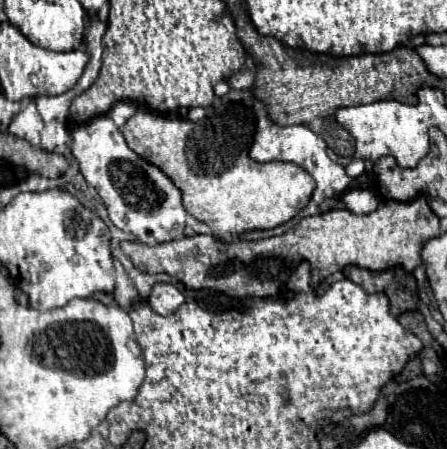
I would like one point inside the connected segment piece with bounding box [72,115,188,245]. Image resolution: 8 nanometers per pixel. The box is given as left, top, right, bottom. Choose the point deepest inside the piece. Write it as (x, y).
(140, 199)

